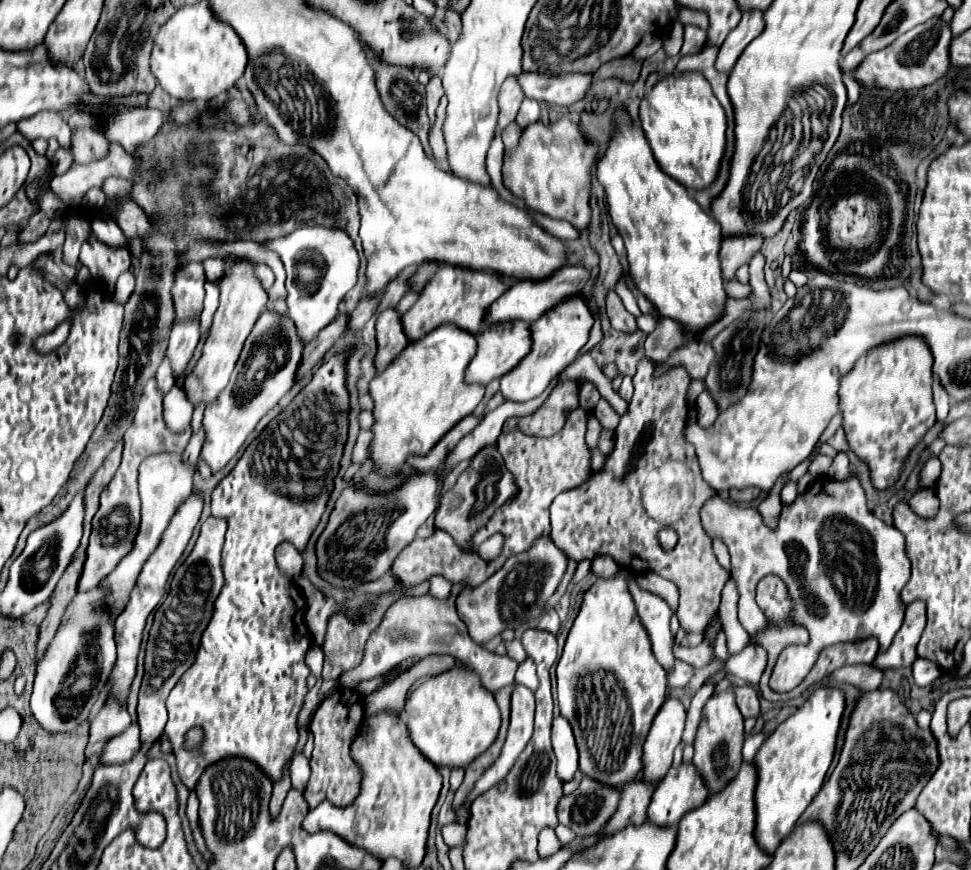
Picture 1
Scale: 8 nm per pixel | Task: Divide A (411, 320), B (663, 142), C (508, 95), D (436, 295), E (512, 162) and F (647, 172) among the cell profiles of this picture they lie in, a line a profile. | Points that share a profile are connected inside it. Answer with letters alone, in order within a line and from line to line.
A D
B
C
E
F

